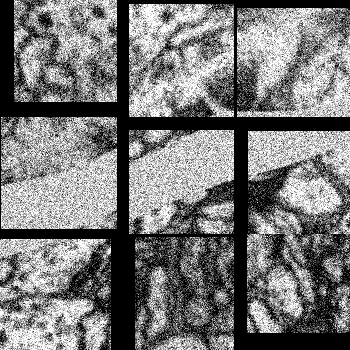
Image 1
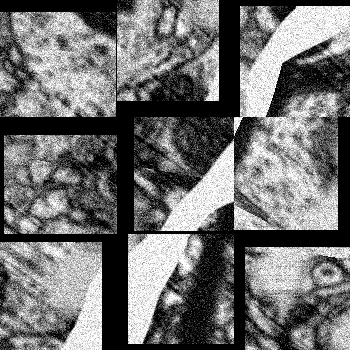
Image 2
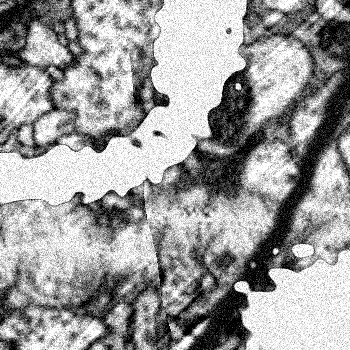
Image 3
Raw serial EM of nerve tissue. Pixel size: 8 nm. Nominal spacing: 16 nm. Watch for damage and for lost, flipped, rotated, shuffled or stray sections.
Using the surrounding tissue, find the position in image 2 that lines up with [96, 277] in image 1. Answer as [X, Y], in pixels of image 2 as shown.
[163, 329]

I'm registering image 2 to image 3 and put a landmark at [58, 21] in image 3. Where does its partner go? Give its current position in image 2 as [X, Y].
[2, 50]

